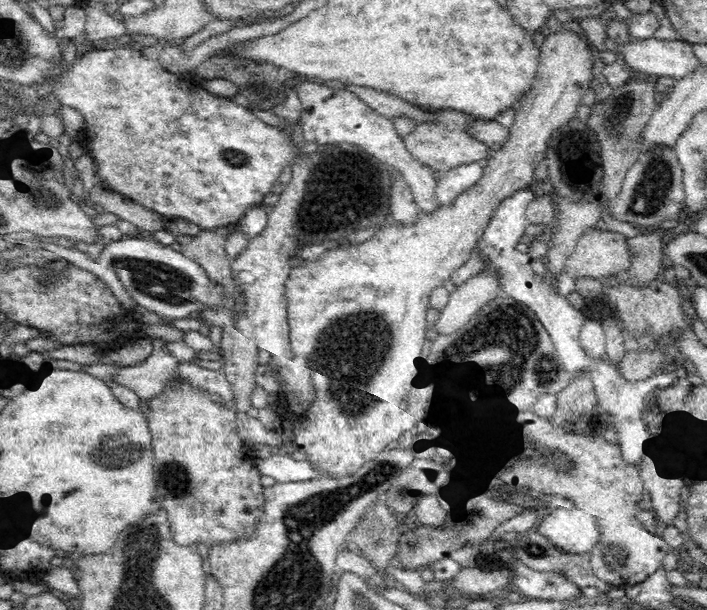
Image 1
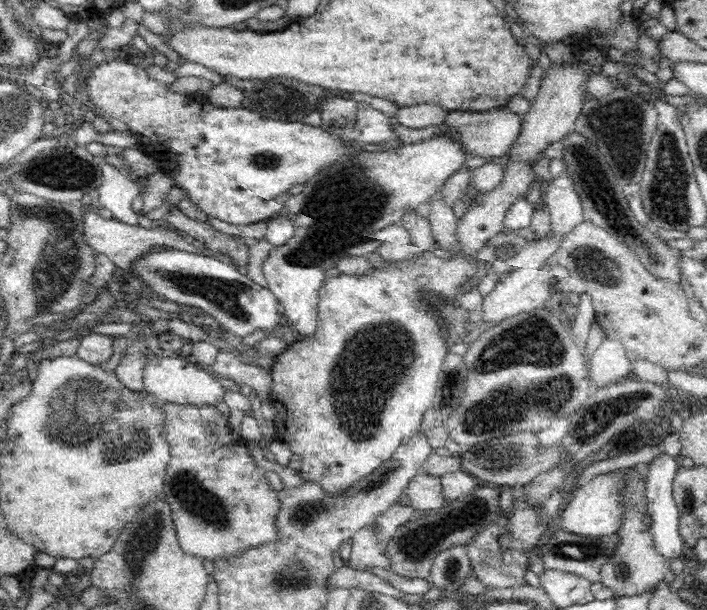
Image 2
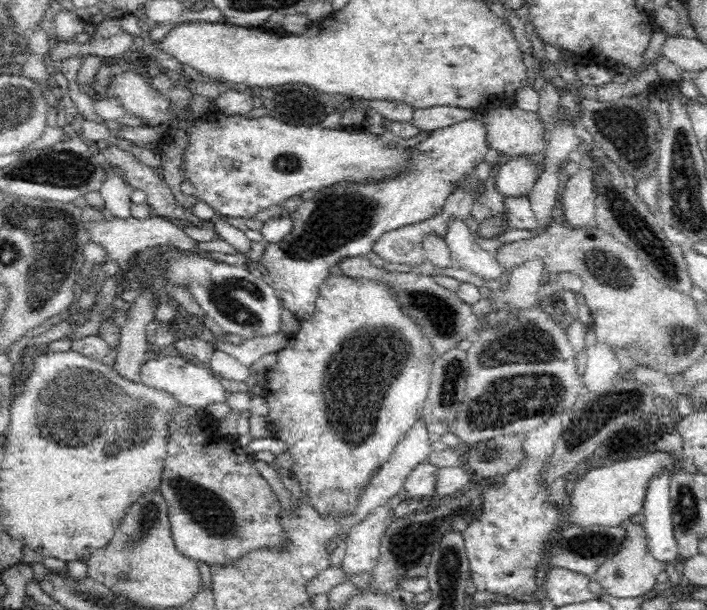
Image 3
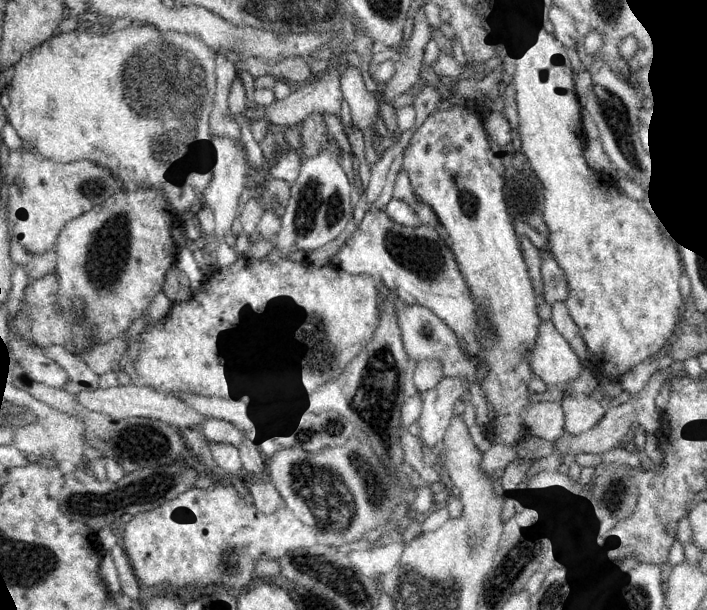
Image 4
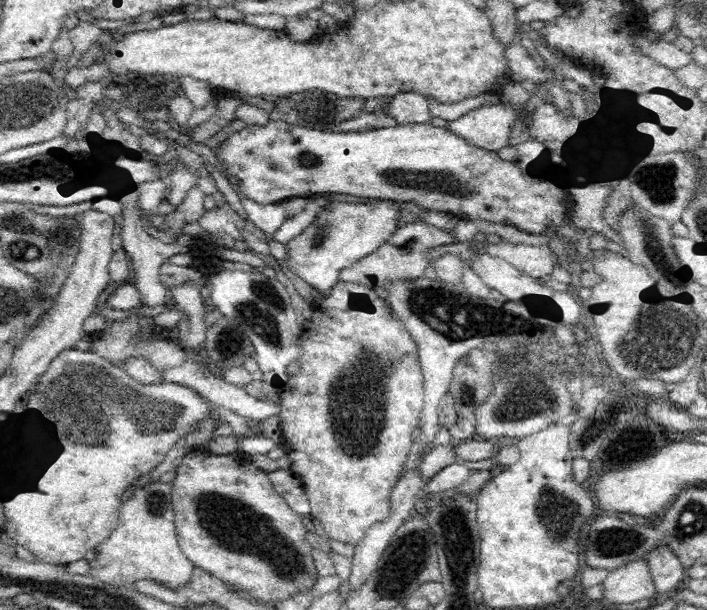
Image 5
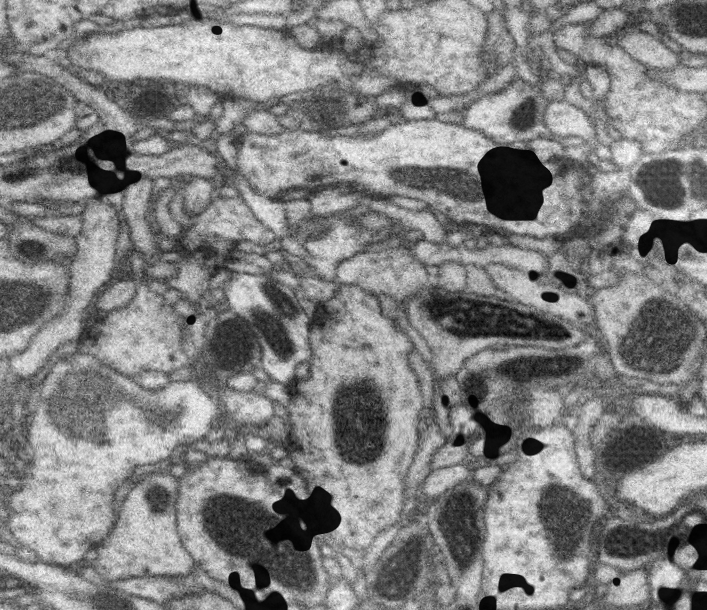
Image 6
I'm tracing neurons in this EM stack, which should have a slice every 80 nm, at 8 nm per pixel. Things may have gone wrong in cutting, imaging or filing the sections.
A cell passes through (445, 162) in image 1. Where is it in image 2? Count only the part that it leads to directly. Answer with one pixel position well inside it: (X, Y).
(484, 135)

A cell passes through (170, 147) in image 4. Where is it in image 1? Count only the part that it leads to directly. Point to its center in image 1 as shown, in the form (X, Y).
(75, 469)

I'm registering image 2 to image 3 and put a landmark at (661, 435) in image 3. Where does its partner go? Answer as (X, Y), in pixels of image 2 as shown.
(669, 438)

